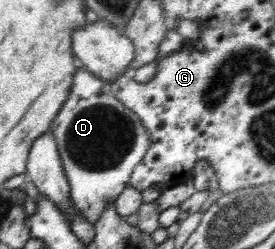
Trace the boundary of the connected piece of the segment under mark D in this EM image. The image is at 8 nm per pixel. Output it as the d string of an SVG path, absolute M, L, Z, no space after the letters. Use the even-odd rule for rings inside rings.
M77 64L70 81L71 86L66 99L48 130L55 137L60 161L70 188L67 195L70 210L76 210L82 220L95 226L101 214L114 204L125 188L130 187L132 172L151 146L151 135L149 135L149 129L141 122L141 117L135 111L125 107L125 104L113 94L111 85L101 81L83 65Z

